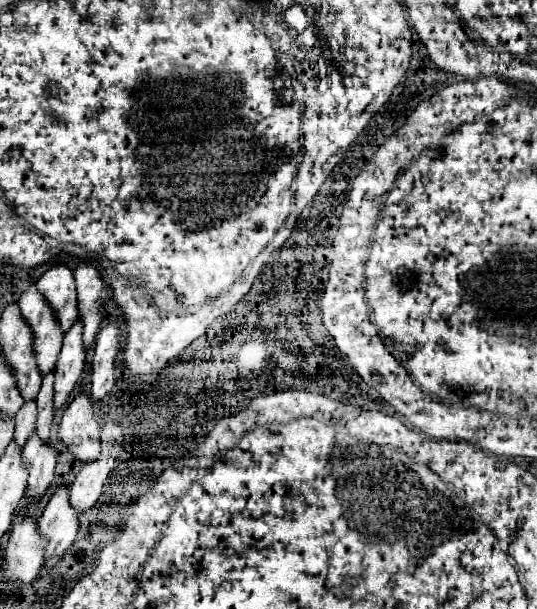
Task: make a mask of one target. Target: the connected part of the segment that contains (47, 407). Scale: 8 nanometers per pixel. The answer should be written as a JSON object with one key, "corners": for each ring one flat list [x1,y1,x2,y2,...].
{"corners":[[47,374,43,378,39,396,37,396,37,436,41,438,41,442,49,440,49,430,51,430,51,422,53,422,53,374]]}

